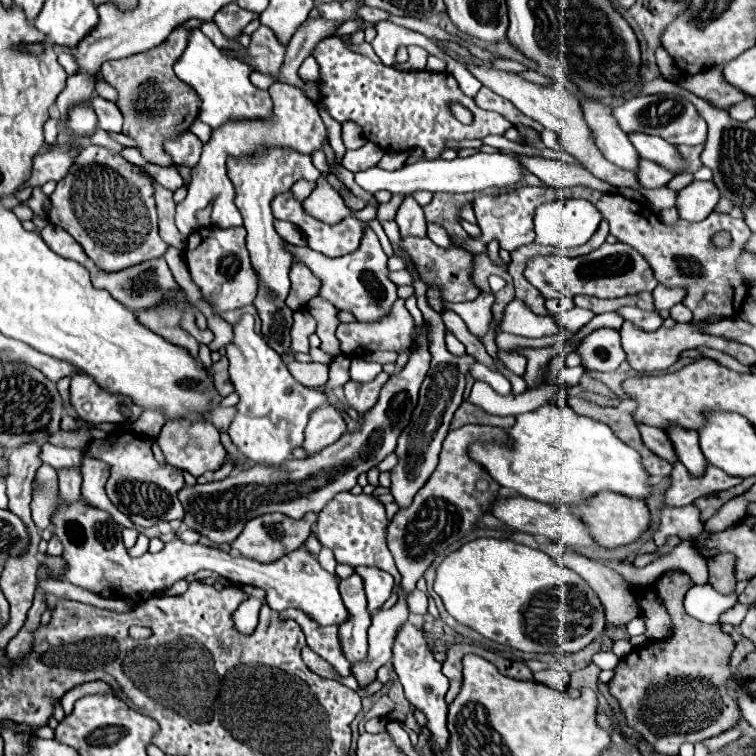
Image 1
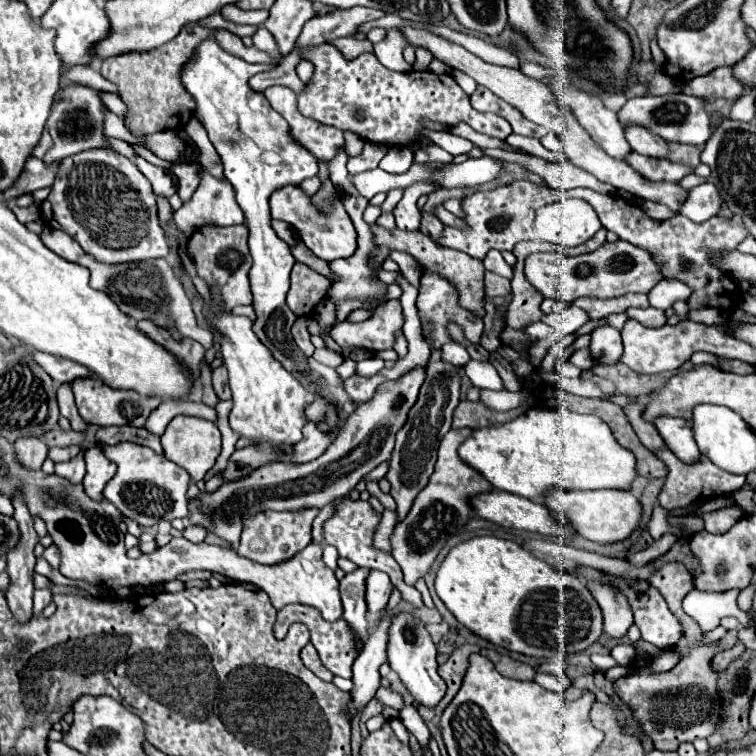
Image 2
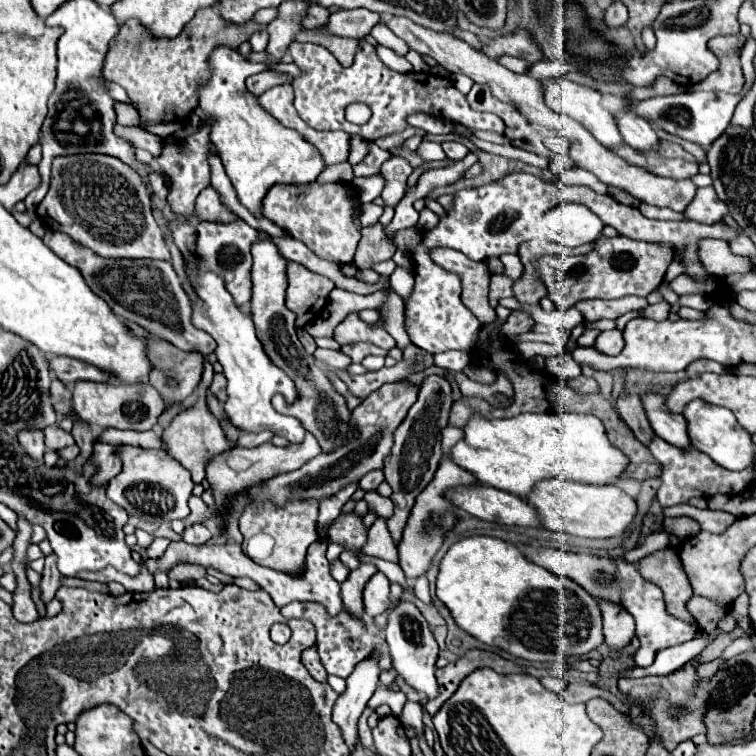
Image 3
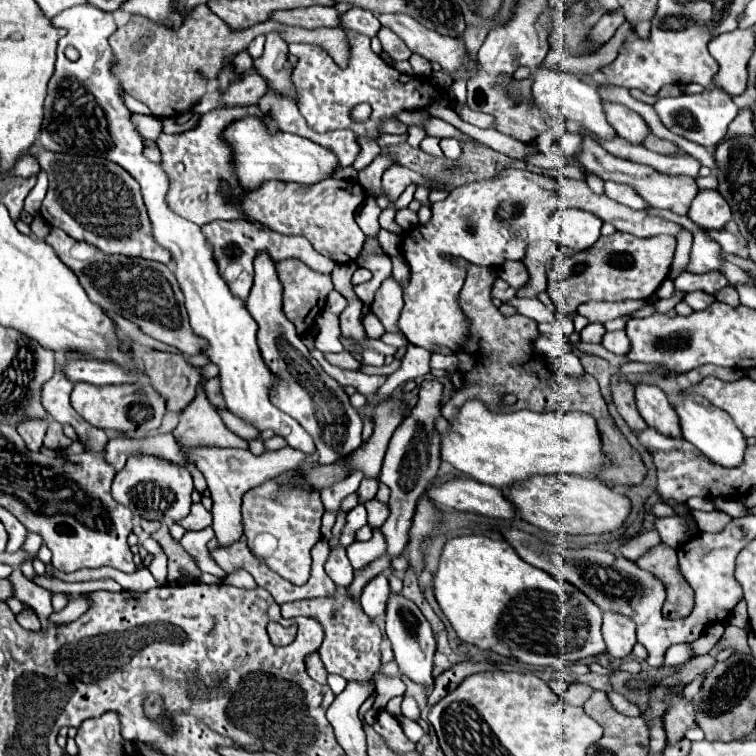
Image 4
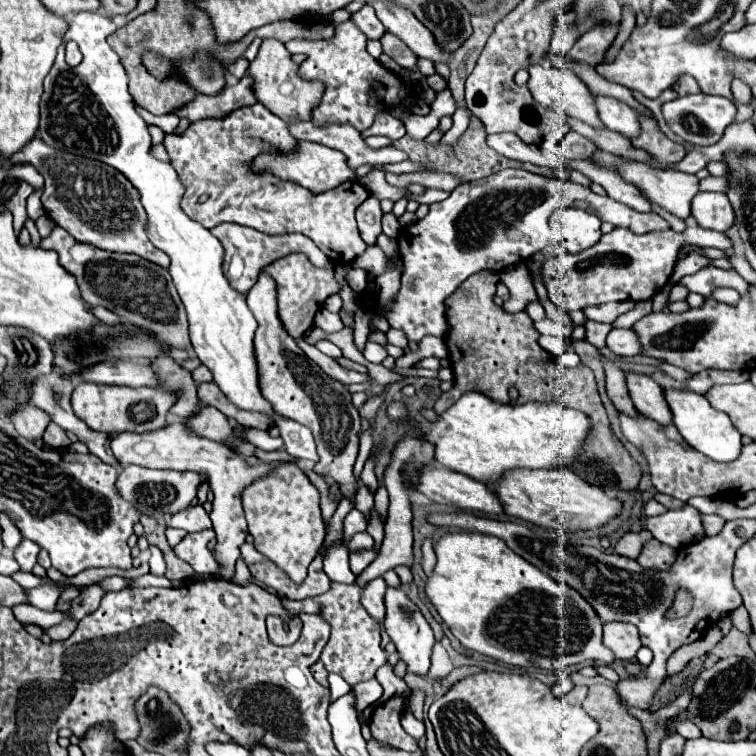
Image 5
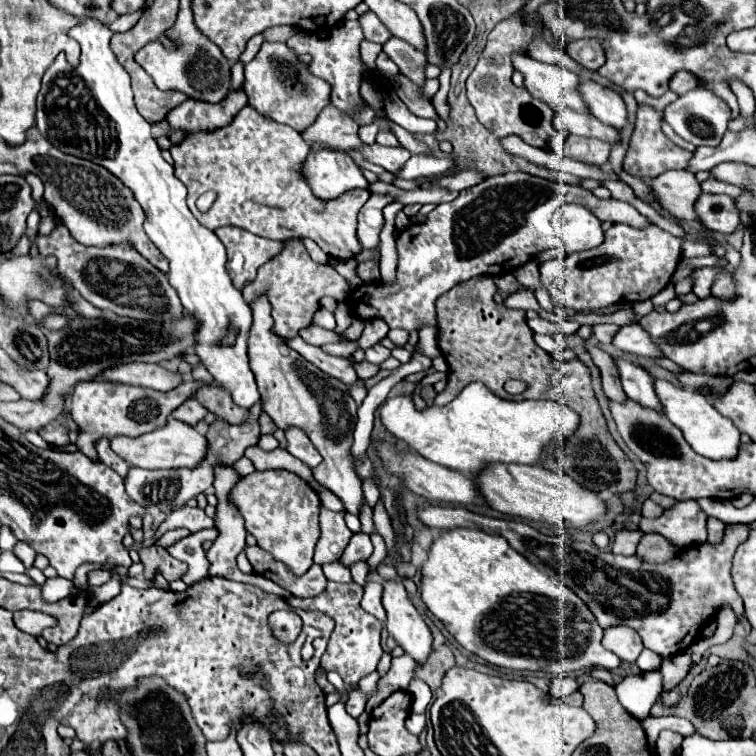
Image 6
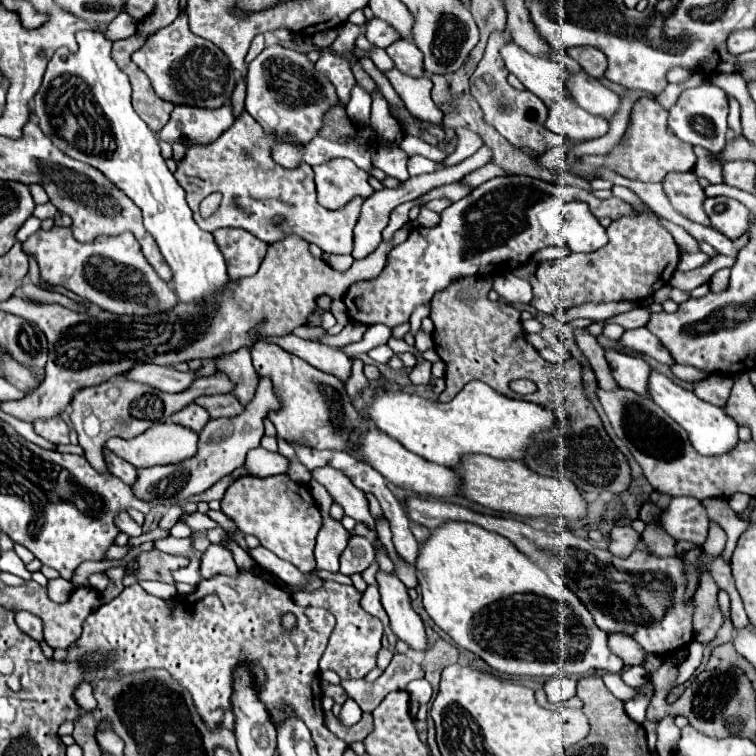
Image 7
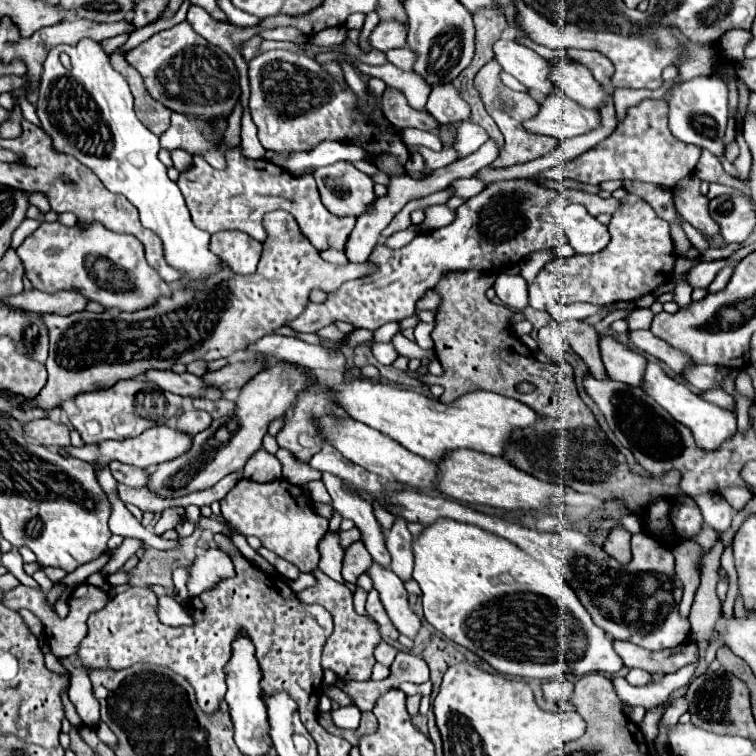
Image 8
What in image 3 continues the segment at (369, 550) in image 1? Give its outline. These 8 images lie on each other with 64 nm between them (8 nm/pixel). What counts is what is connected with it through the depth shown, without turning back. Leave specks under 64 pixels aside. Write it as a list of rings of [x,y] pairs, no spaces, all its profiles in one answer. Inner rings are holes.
[[[346,514],[334,520],[334,524],[328,530],[330,542],[340,542],[344,548],[358,550],[366,542],[366,528],[362,524],[362,518],[356,514]],[[362,556],[362,562],[372,562],[372,564],[376,564],[378,570],[388,576],[390,582],[398,582],[402,588],[408,588],[406,578],[404,578],[404,572],[402,572],[402,568],[400,568],[398,564],[392,564],[392,562],[380,560],[380,558],[370,558],[370,556]]]

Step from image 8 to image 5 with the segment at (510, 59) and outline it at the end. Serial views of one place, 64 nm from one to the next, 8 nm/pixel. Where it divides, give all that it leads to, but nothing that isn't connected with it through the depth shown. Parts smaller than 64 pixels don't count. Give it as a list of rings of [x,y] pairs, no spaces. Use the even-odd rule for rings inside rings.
[[[528,64],[526,70],[530,74],[528,90],[540,104],[544,104],[546,108],[550,108],[550,110],[554,110],[558,114],[576,116],[578,120],[584,120],[586,124],[592,124],[594,128],[602,128],[600,118],[596,116],[594,98],[592,98],[588,86],[572,70],[562,70],[562,68],[556,68],[556,66],[544,68],[542,64]]]

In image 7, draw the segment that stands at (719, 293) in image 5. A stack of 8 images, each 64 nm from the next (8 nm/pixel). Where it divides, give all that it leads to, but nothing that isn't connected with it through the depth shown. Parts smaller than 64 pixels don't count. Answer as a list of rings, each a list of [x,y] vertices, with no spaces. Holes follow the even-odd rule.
[[[728,268],[718,270],[718,272],[712,276],[712,280],[710,280],[710,290],[712,290],[712,292],[724,290],[724,288],[728,286],[728,278],[730,278],[730,270],[728,270]]]

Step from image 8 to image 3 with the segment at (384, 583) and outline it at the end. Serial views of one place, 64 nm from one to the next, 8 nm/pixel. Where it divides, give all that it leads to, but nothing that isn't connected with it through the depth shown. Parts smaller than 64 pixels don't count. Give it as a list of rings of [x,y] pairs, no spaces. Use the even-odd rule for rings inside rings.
[[[396,602],[388,614],[386,624],[386,642],[390,646],[392,654],[392,666],[398,670],[398,674],[418,692],[424,692],[428,698],[434,698],[438,694],[438,682],[436,682],[436,658],[438,658],[438,644],[432,636],[430,624],[424,620],[420,610],[412,602]]]

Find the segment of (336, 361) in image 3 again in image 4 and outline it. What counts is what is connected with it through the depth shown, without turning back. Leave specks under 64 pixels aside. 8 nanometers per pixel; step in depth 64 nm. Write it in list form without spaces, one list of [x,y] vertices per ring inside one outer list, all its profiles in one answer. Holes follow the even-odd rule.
[[[340,352],[340,354],[326,354],[328,362],[332,362],[334,366],[340,366],[340,368],[348,368],[348,370],[360,370],[362,364],[356,362],[348,352]]]

